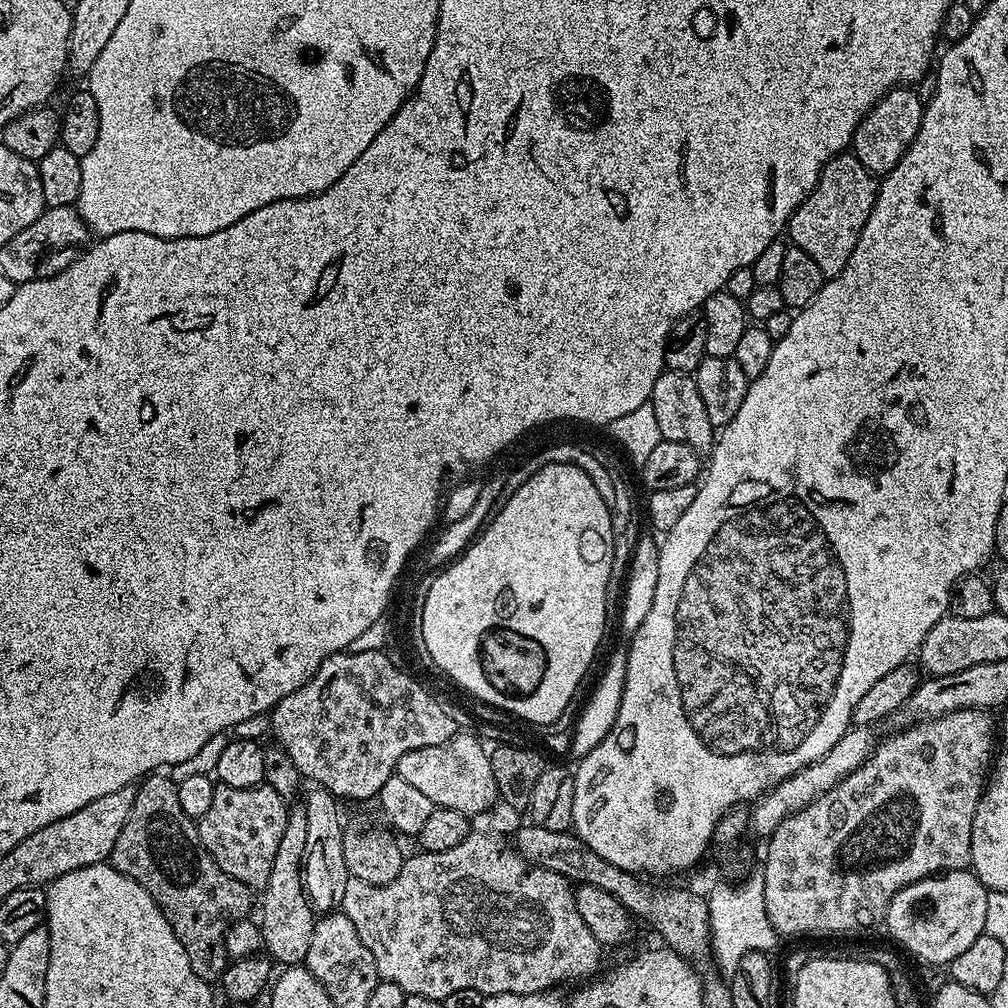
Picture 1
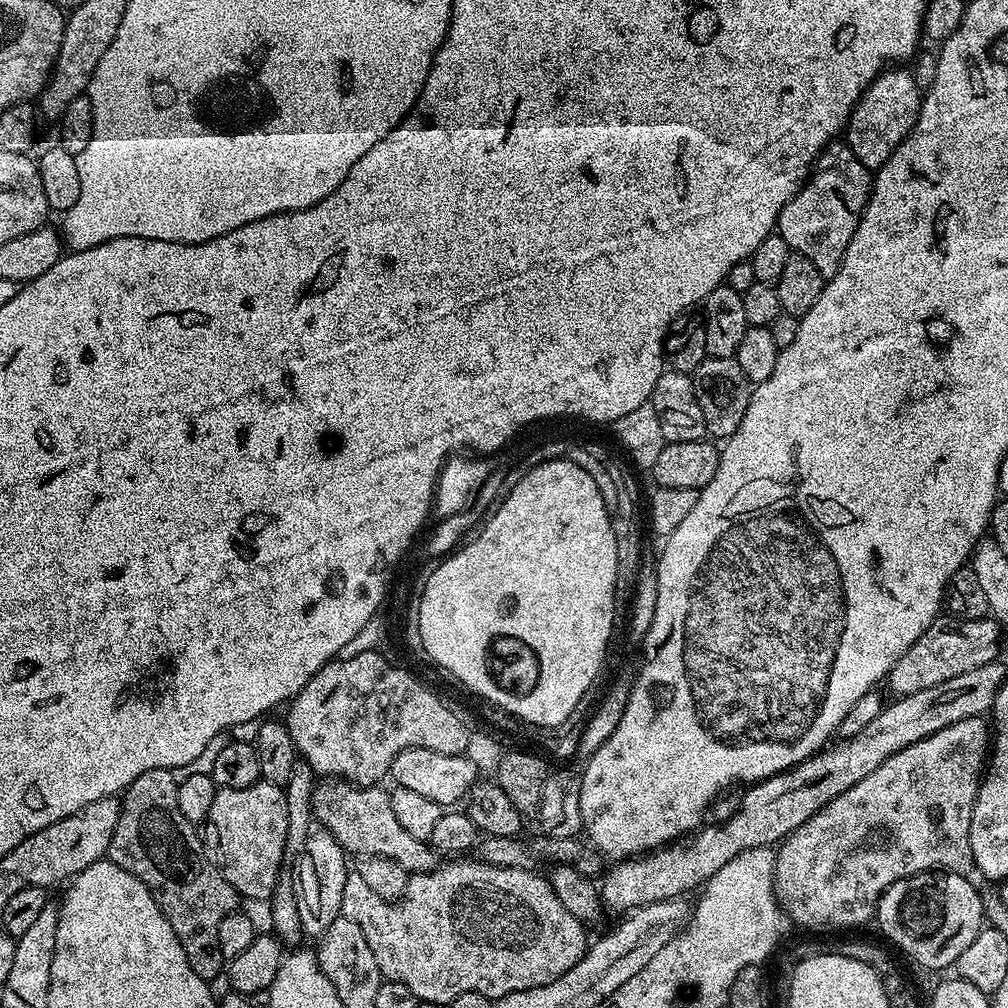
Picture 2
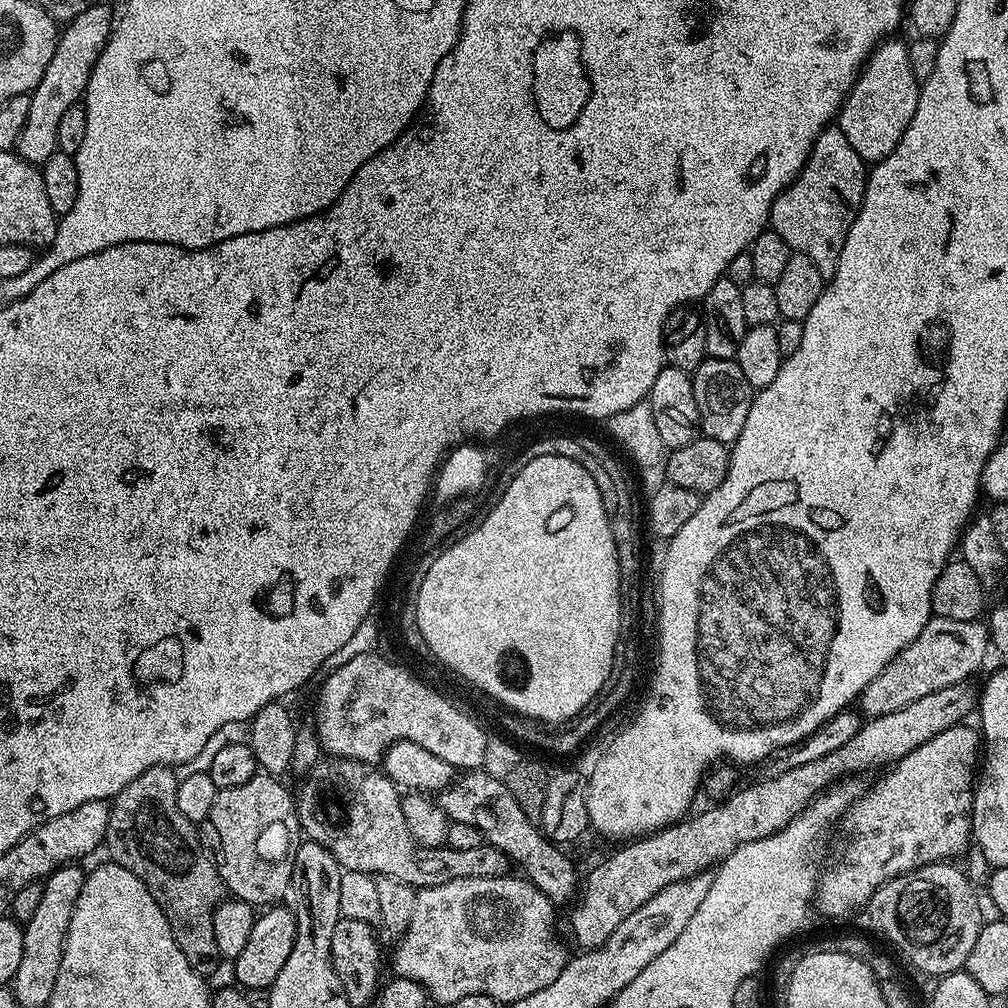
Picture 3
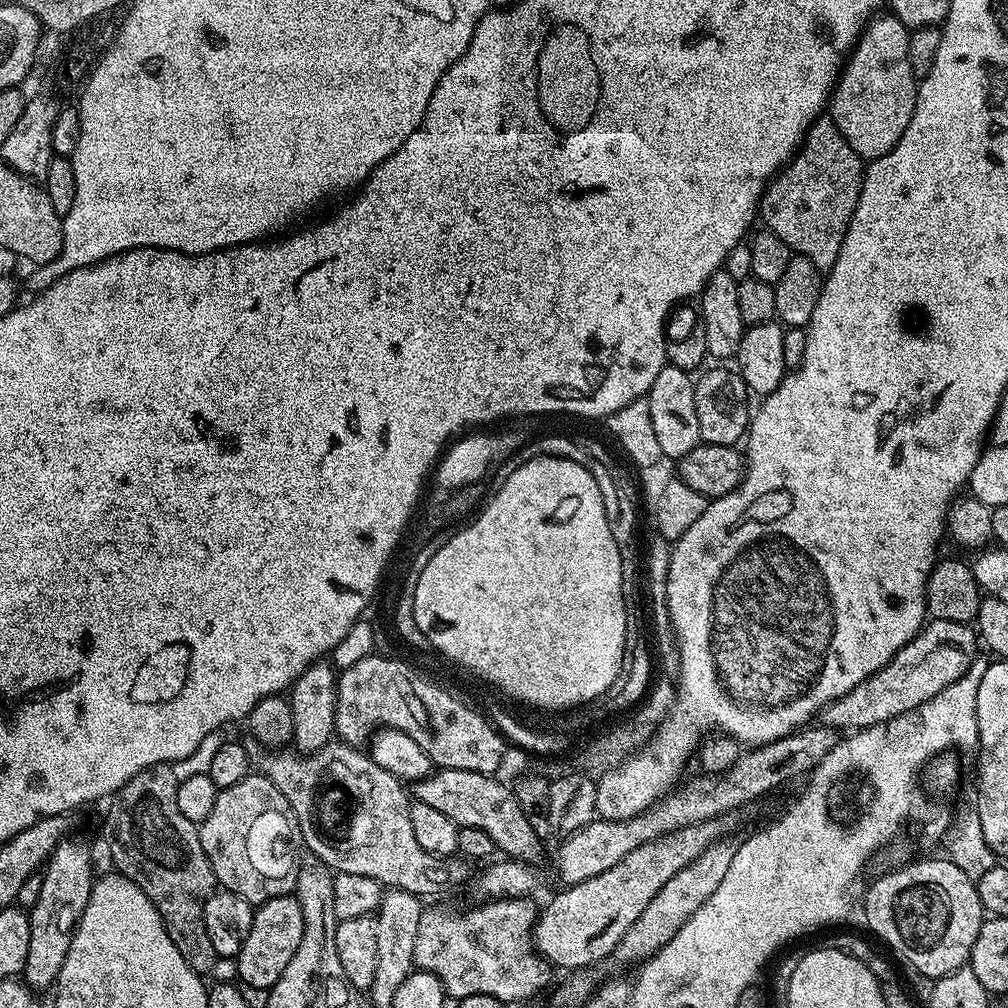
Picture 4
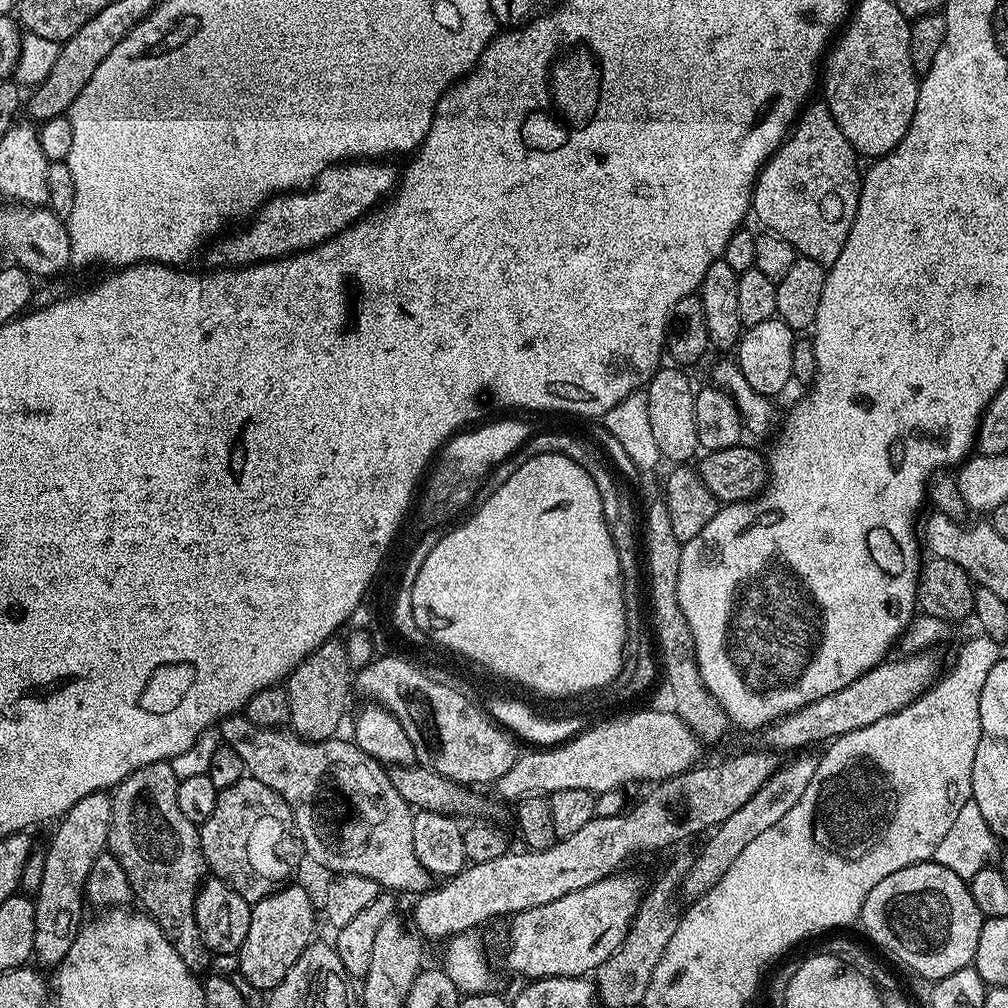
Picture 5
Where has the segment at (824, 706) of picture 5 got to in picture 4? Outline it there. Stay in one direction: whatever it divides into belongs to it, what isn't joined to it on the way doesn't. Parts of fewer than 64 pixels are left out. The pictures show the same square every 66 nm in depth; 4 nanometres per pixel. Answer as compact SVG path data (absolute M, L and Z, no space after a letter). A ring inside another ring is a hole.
M929 619L919 634L906 646L902 646L902 650L898 650L898 654L894 654L886 666L879 668L867 680L858 682L858 686L842 694L842 698L827 704L823 712L819 713L819 723L837 730L859 730L884 724L907 712L915 712L930 702L930 698L946 690L946 686L962 678L973 660L977 659L976 646L978 648L975 627Z

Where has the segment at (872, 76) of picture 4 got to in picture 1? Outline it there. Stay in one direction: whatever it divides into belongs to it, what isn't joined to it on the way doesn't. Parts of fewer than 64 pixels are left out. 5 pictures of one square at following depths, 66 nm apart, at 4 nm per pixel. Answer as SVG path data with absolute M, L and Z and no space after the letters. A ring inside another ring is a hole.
M911 87L892 88L880 101L872 107L862 119L858 130L854 130L852 142L850 145L851 155L866 166L866 170L873 174L883 174L888 172L906 154L910 142L920 129L920 123L924 117L925 101L921 100L919 95Z

